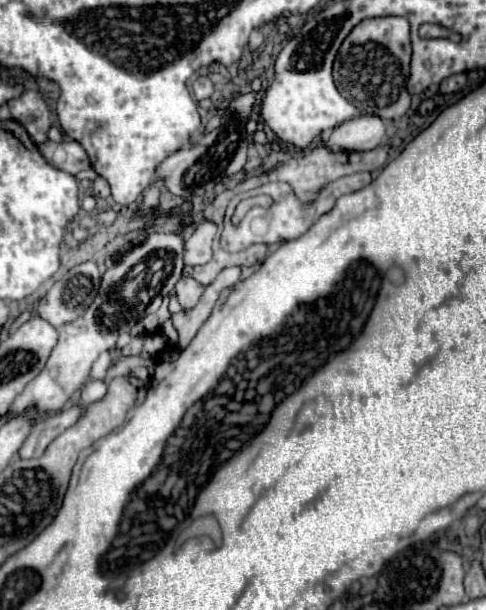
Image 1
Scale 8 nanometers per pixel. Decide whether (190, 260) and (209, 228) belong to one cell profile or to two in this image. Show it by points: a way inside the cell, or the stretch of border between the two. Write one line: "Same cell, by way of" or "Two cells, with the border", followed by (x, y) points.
Same cell, by way of (197, 244)

